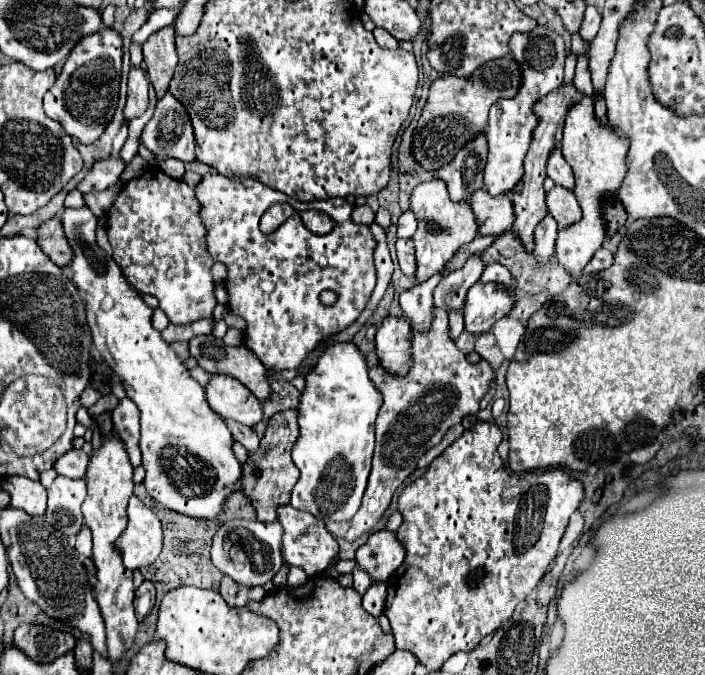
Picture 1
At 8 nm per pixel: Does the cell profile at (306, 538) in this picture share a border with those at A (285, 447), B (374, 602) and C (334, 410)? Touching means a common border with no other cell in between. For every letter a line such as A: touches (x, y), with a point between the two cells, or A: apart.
A: touches (277, 507)
B: apart
C: touches (307, 512)

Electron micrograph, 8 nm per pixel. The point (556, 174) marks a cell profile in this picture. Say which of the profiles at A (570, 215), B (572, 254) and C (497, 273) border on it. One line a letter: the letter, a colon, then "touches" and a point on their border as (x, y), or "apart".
A: touches (564, 187)
B: touches (569, 166)
C: apart

